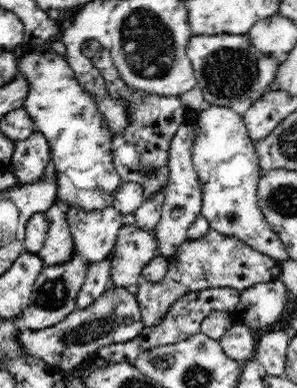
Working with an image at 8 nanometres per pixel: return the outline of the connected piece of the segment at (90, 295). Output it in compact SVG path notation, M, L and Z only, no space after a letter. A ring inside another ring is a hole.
M108 262L88 263L87 273L76 299L78 309L85 309L91 305L110 286L110 264Z

